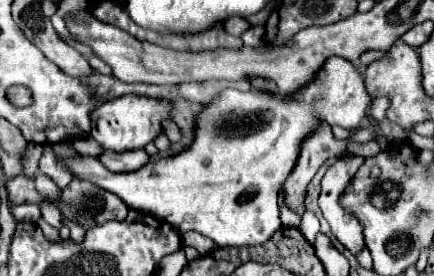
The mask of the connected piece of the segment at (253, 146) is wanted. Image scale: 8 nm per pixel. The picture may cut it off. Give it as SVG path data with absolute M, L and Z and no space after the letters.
M333 56L325 62L317 80L299 90L291 100L287 100L285 96L273 96L259 90L223 90L223 94L217 100L209 102L197 116L197 138L189 150L167 160L155 160L151 164L145 164L141 170L123 174L109 172L97 158L81 156L67 142L53 144L51 150L57 156L57 162L61 162L75 178L99 184L99 188L117 194L129 208L153 214L169 222L179 232L197 230L203 236L211 238L219 248L259 246L265 244L281 228L277 192L295 166L303 138L311 134L323 120L327 120L331 126L361 128L367 122L369 102L371 98L365 90L361 72L347 60Z

